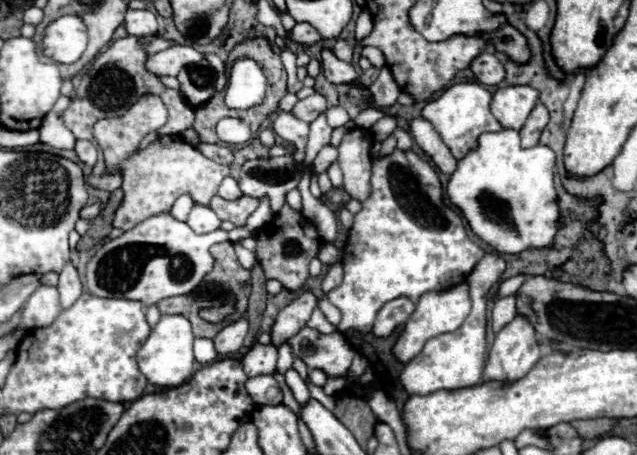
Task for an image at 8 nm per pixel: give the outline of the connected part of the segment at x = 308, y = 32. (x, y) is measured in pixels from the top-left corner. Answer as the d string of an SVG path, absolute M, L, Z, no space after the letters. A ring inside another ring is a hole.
M296 23L294 29L290 31L290 39L294 43L300 43L300 45L314 45L322 37L320 37L320 33L310 23Z

